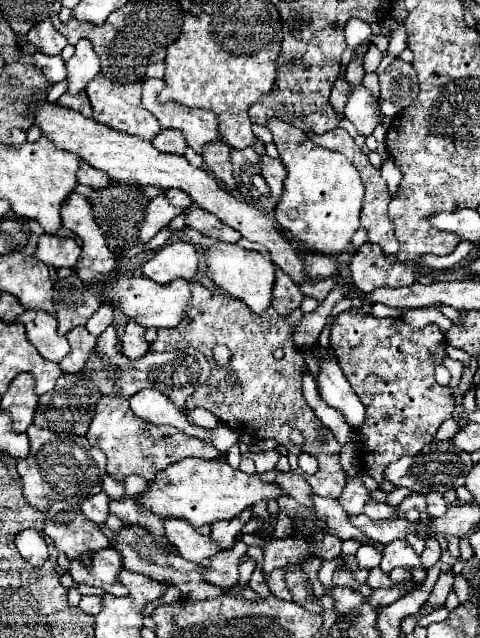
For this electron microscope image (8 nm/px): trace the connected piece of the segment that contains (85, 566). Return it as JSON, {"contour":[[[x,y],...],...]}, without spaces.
{"contour":[[[111,548],[91,554],[87,560],[85,558],[69,560],[69,566],[67,566],[69,574],[73,576],[73,580],[77,584],[95,586],[95,588],[101,588],[115,596],[127,594],[127,588],[117,584],[117,574],[121,568],[123,566],[121,566],[119,552],[111,550]]]}

